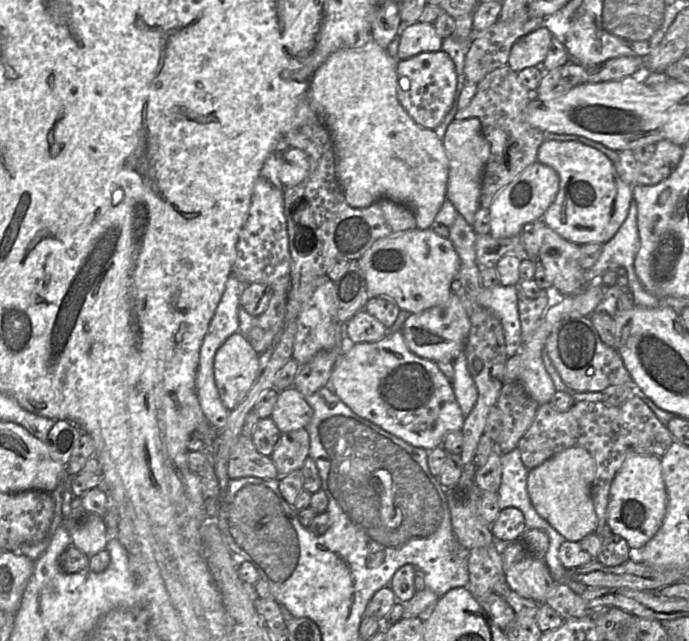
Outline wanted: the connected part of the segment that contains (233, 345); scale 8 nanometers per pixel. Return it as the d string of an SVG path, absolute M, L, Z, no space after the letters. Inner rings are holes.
M239 331L231 335L214 357L214 379L220 399L229 411L251 390L259 368L259 354Z

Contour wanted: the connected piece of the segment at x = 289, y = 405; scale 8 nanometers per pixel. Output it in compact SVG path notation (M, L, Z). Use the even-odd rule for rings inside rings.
M293 385L279 391L271 419L281 433L307 428L312 417L312 408Z

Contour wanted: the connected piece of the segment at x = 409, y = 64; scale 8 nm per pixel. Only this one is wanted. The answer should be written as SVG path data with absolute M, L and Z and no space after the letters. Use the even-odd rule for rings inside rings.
M443 50L423 52L397 60L397 98L401 106L422 128L435 130L450 111L457 87L457 72L449 54Z

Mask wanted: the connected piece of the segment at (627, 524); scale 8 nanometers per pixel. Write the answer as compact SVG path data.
M629 452L610 487L607 524L612 533L624 538L633 554L642 549L659 530L667 507L661 457Z

